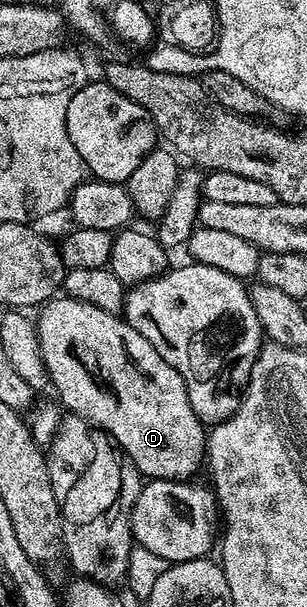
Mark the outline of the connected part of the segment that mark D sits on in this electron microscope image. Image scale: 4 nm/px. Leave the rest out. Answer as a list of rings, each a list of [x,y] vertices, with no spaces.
[[[67,295],[53,296],[39,306],[38,312],[40,312],[40,318],[36,317],[34,324],[37,338],[40,341],[41,357],[44,360],[51,388],[56,388],[56,393],[60,396],[59,404],[69,414],[76,414],[87,423],[91,422],[96,429],[97,427],[105,429],[110,435],[108,437],[123,450],[127,460],[135,464],[145,478],[157,481],[182,481],[195,478],[197,476],[195,473],[199,471],[200,465],[202,469],[206,461],[206,425],[196,414],[194,407],[190,407],[190,395],[186,395],[186,383],[182,383],[182,375],[178,375],[178,371],[174,371],[174,367],[170,367],[170,363],[166,363],[166,359],[162,359],[162,355],[158,355],[158,351],[154,351],[150,339],[146,339],[133,325],[128,324],[123,316],[107,313],[90,303],[82,303]]]

